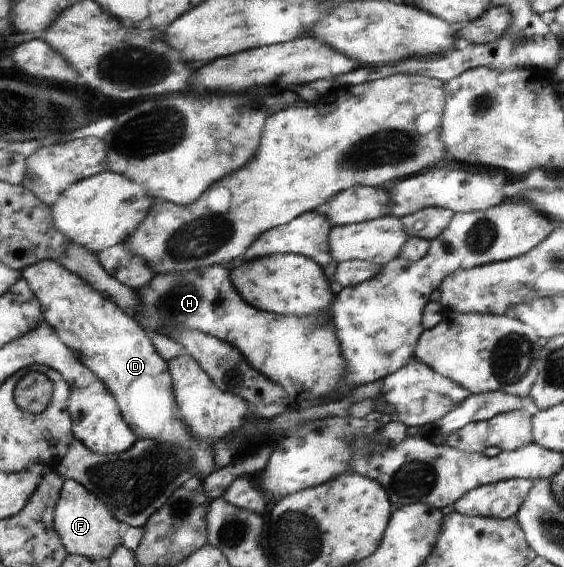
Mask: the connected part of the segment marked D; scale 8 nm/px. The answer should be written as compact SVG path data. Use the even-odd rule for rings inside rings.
M54 259L36 263L36 265L28 267L24 273L36 293L36 297L42 303L46 320L55 328L58 335L61 335L62 341L74 349L76 355L108 385L110 391L114 393L114 397L118 399L126 419L140 439L154 439L158 443L170 443L176 447L184 447L194 457L194 471L206 476L212 475L212 471L216 467L216 457L210 455L210 451L206 451L200 437L186 423L177 400L169 361L158 351L149 331L139 320L130 311L118 307L118 303L106 299L106 295L102 291L94 289L94 285L90 285L82 275L66 269L62 263L58 263Z

